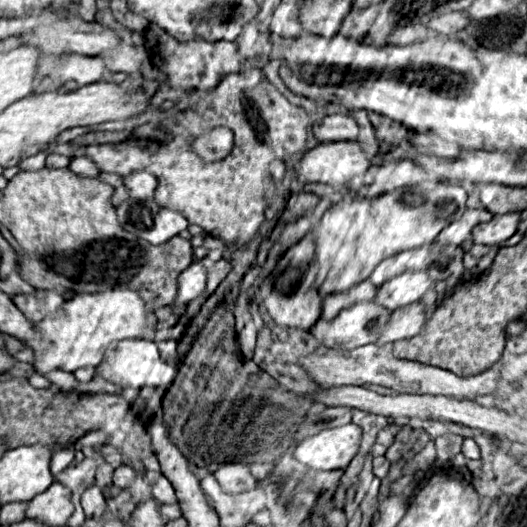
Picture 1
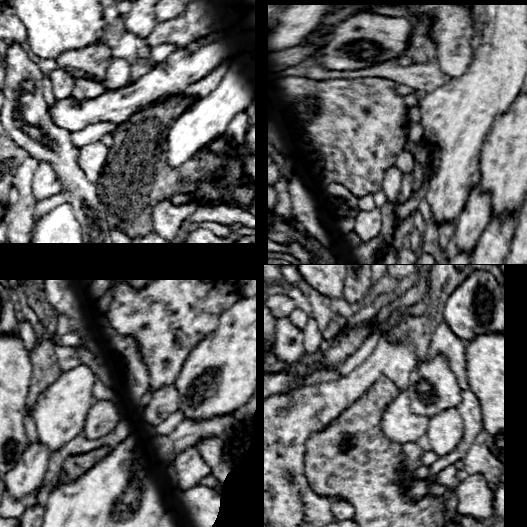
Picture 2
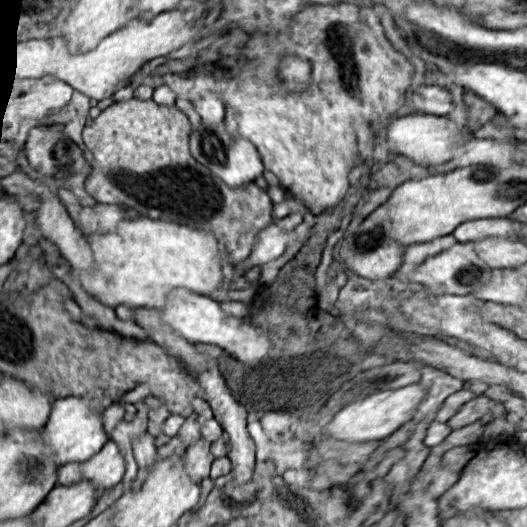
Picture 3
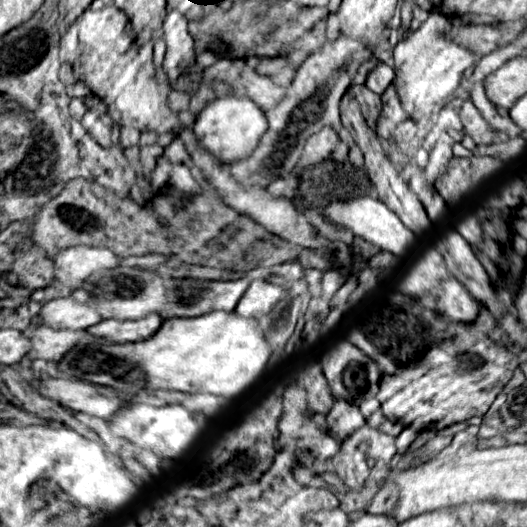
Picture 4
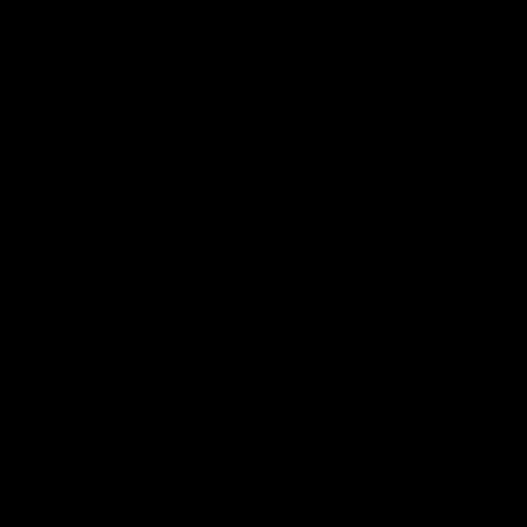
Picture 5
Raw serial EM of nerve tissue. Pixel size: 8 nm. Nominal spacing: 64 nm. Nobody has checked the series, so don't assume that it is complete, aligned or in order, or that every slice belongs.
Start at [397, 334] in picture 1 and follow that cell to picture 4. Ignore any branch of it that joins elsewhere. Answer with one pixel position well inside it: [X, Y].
[74, 265]

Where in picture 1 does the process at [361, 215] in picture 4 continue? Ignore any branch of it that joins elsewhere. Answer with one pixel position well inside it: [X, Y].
[127, 362]

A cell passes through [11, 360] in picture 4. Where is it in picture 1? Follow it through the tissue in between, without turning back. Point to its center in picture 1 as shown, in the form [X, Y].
[498, 230]

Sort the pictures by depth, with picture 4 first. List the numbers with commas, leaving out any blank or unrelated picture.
4, 2, 3, 1

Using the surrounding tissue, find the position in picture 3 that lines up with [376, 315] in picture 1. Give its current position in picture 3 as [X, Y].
[465, 268]

